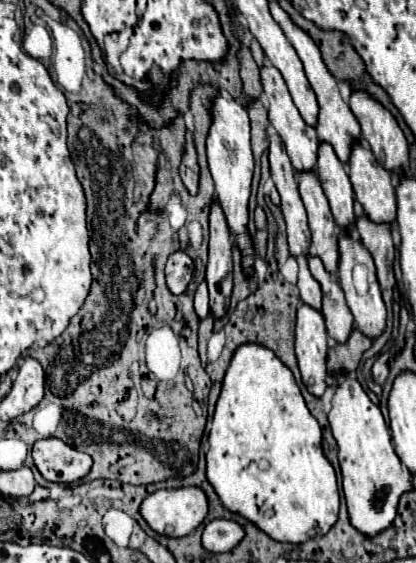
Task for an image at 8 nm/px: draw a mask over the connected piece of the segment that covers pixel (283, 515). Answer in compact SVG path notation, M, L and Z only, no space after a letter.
M241 345L225 373L209 431L207 481L225 509L245 517L279 543L305 543L317 535L325 535L337 521L337 477L321 449L321 427L309 413L293 373L263 345Z

